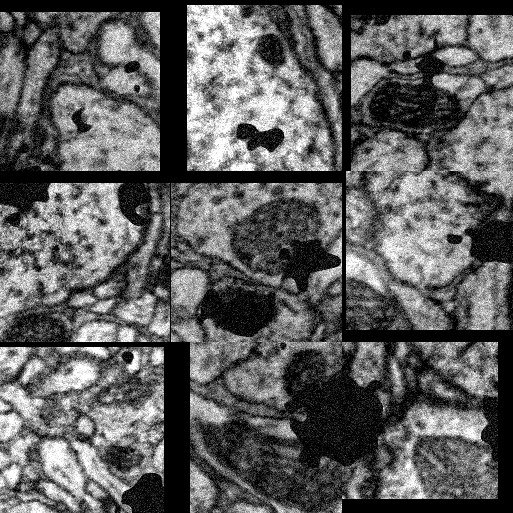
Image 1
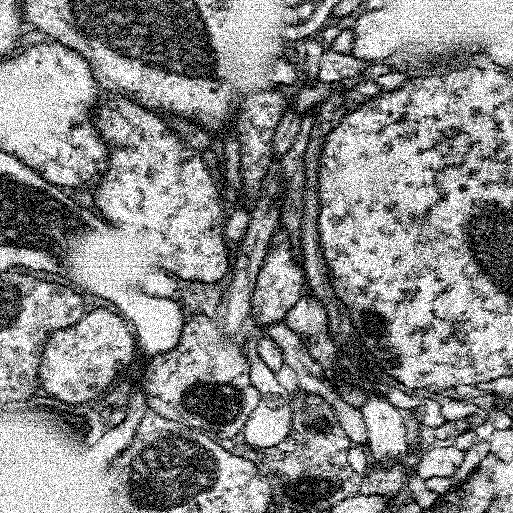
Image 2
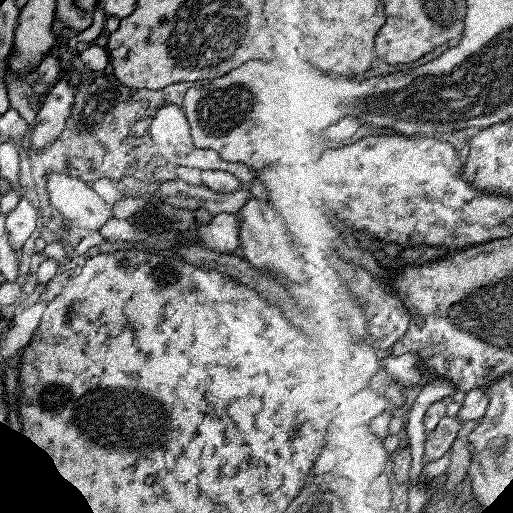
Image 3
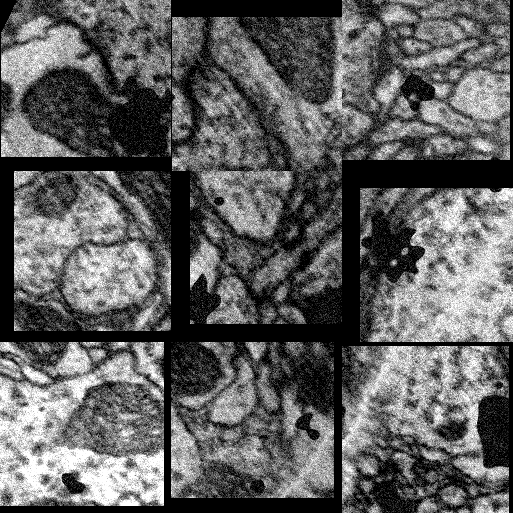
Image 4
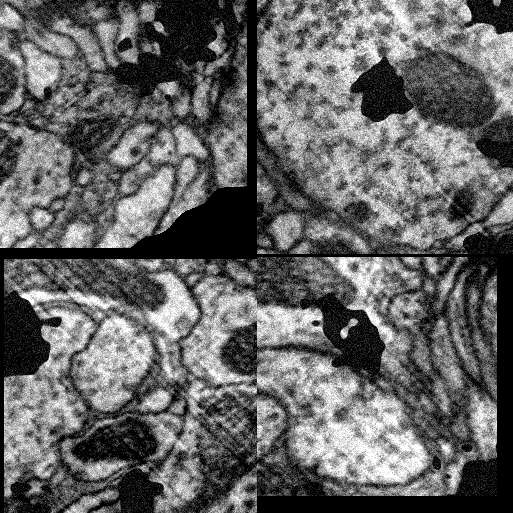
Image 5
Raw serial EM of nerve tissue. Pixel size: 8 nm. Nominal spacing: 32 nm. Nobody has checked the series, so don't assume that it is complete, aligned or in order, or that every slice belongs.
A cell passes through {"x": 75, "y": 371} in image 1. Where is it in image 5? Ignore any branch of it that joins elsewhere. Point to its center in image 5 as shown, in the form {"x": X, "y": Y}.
{"x": 134, "y": 145}

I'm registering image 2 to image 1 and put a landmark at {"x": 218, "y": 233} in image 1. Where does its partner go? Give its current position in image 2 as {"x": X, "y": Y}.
{"x": 229, "y": 479}

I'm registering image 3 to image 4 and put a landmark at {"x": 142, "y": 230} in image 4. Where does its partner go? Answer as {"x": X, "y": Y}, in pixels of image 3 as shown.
{"x": 375, "y": 75}

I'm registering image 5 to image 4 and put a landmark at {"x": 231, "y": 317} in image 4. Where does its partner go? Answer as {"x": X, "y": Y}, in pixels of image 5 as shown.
{"x": 228, "y": 309}

